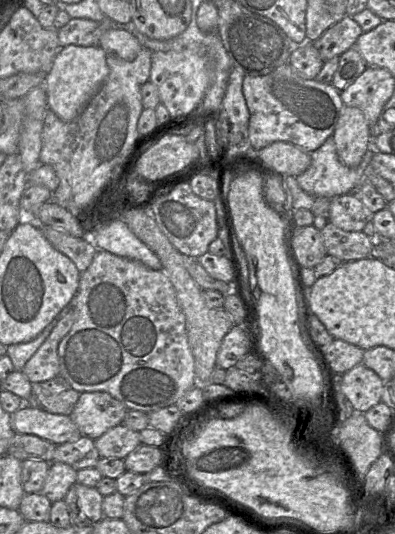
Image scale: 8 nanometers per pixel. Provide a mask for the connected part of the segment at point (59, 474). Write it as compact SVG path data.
M50 462L47 478L39 491L50 502L63 500L70 487L77 483L77 470L62 462Z

